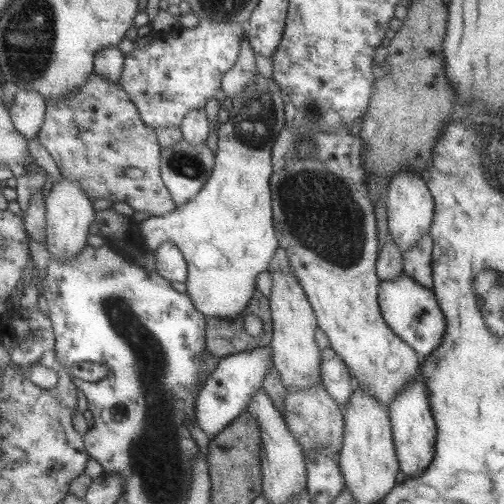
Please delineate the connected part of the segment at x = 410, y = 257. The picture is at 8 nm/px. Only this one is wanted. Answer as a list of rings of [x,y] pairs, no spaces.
[[[428,232],[422,236],[422,240],[418,240],[416,247],[412,247],[410,251],[403,253],[403,274],[413,278],[418,284],[430,290],[434,288],[431,261],[433,247],[432,235]]]

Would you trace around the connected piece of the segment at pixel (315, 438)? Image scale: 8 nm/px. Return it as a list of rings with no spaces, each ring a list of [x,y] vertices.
[[[320,382],[306,390],[288,390],[283,416],[290,432],[300,443],[305,454],[312,449],[326,449],[326,453],[330,455],[339,455],[342,450],[345,425],[343,409],[333,401]]]

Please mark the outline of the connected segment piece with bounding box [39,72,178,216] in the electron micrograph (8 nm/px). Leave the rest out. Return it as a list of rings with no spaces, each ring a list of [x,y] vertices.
[[[93,72],[89,82],[75,90],[68,99],[50,101],[47,121],[39,136],[40,142],[52,154],[65,178],[81,184],[90,200],[106,198],[126,202],[135,211],[149,212],[151,216],[164,216],[178,208],[161,177],[161,150],[154,128],[140,117],[129,93],[116,82],[110,82]]]

